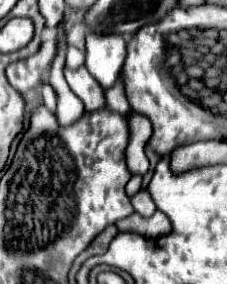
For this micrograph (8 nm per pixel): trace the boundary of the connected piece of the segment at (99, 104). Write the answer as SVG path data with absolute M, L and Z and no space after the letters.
M67 66L63 68L65 80L73 94L83 102L85 112L95 112L105 108L105 90L99 86L99 82L87 72L85 66L77 70L69 70Z

